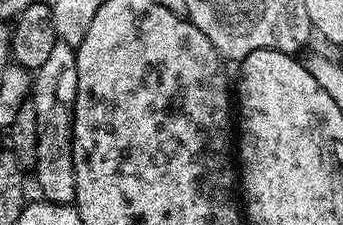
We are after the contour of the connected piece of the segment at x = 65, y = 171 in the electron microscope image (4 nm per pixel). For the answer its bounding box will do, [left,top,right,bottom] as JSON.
[30,41,78,205]

